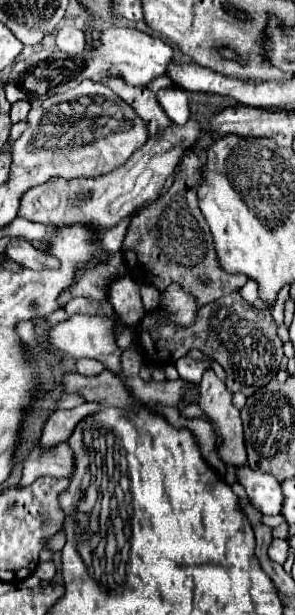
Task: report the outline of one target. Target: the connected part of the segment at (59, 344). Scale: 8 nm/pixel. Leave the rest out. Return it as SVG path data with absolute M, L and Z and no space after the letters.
M72 316L66 322L60 322L58 326L54 326L54 330L50 332L50 346L56 352L68 354L72 358L94 358L100 360L106 370L110 370L112 374L118 375L121 373L120 356L122 350L116 346L114 340L114 320L112 318L100 318L100 316Z

